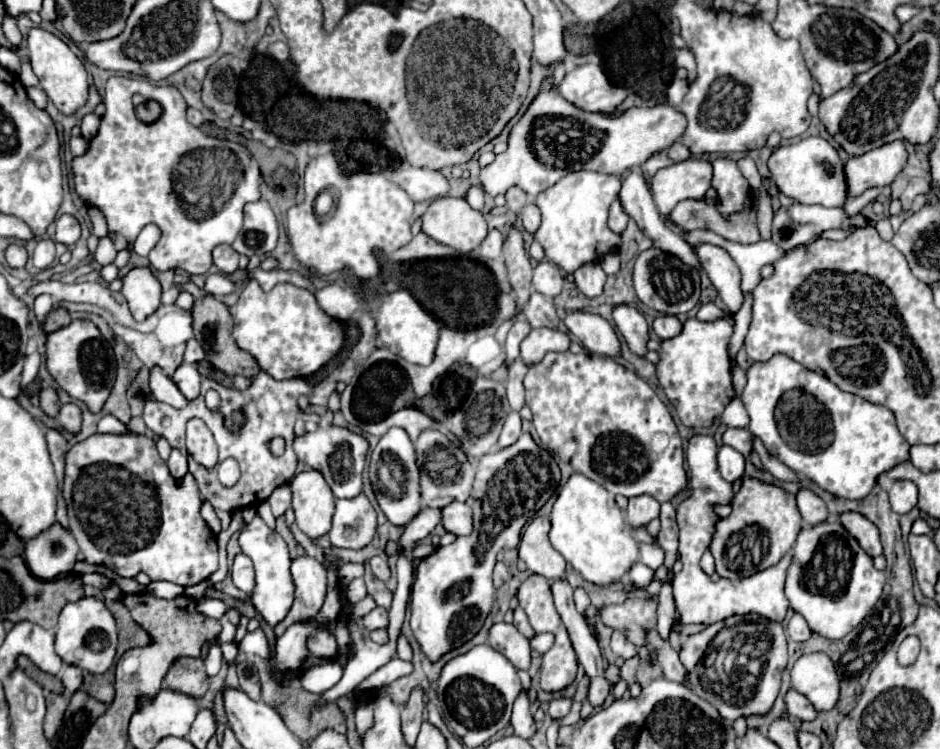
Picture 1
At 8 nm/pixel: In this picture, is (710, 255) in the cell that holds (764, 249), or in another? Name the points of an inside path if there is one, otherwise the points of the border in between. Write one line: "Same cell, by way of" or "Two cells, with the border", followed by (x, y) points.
Two cells, with the border (713, 244), (714, 246), (724, 248), (737, 264), (741, 272), (741, 288), (744, 293)

